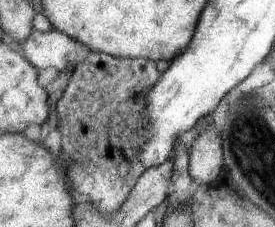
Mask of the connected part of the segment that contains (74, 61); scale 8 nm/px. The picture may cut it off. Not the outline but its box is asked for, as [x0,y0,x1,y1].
[20,28,92,71]

